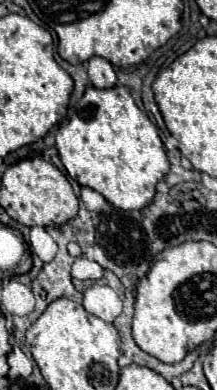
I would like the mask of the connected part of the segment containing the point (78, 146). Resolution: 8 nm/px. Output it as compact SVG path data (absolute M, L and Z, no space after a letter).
M88 86L76 112L56 132L56 148L70 178L80 186L100 192L122 210L140 210L152 202L156 184L166 176L170 164L158 128L140 110L126 86L98 90Z

